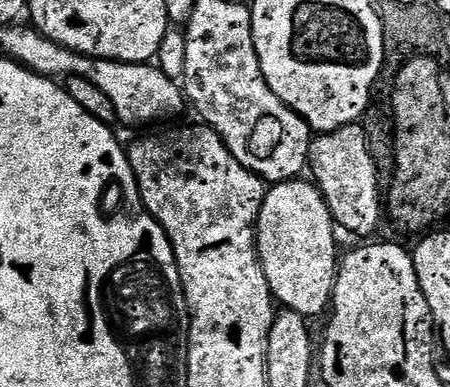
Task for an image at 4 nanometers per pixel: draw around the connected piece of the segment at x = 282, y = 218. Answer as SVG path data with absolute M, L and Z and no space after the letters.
M309 179L285 180L267 191L256 225L258 260L268 278L270 295L283 309L313 318L331 307L340 259L334 232L336 225L322 193Z

